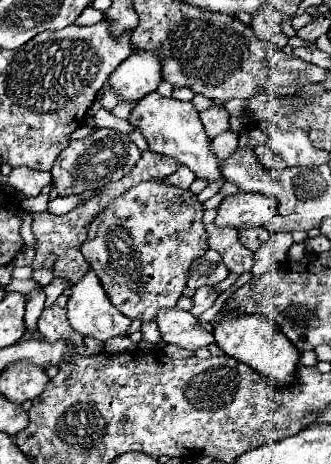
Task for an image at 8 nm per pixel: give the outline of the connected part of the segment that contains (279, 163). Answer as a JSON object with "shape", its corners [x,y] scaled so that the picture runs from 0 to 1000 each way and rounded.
{"shape":[[[807,310],[770,315],[770,332],[776,332],[782,349],[789,349],[801,362],[819,362],[819,366],[855,366],[855,362],[867,362],[861,345],[855,345],[837,328],[819,328],[819,319],[807,319]]]}

